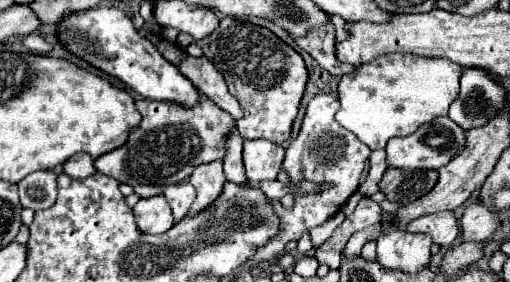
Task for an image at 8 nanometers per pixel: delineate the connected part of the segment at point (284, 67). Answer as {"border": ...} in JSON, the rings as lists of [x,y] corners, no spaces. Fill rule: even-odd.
{"border":[[[230,16],[222,18],[220,26],[208,38],[198,40],[198,46],[224,74],[228,86],[234,88],[230,92],[238,98],[244,110],[244,118],[238,120],[240,136],[244,140],[266,138],[276,144],[286,142],[308,82],[308,70],[302,56],[268,28]]]}

